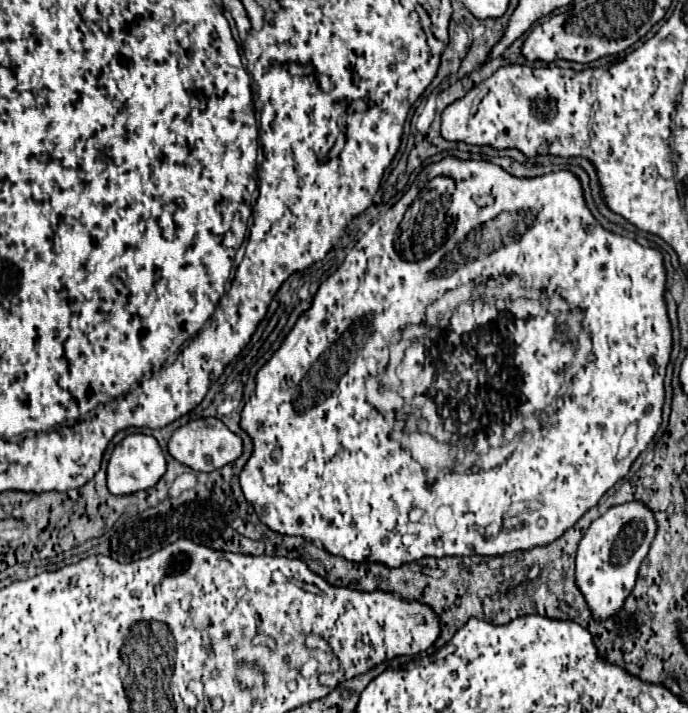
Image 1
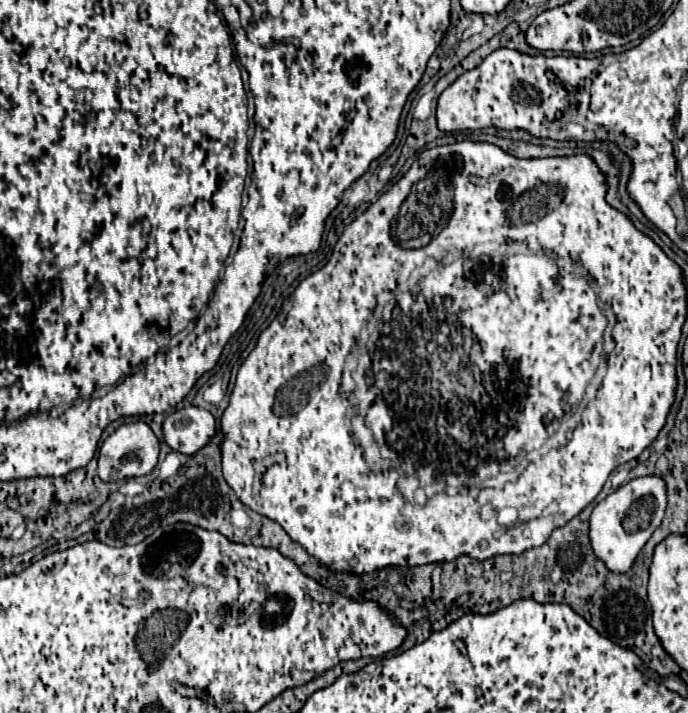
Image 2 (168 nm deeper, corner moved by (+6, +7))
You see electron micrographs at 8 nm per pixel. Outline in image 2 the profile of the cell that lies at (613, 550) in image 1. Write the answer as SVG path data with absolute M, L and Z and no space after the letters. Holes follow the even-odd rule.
M650 474L630 480L628 484L620 486L616 492L606 496L598 506L594 508L590 516L590 540L592 550L600 560L612 568L612 572L628 572L642 550L642 546L648 542L652 532L660 526L666 512L666 482L662 476Z

